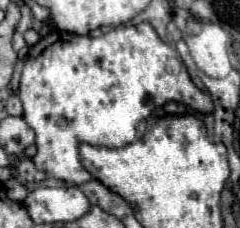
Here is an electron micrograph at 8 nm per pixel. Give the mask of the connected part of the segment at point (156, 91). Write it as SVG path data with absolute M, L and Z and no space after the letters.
M148 22L136 26L118 26L102 36L78 36L64 30L52 30L40 38L36 46L30 46L30 52L24 60L24 70L20 76L18 98L22 100L24 120L36 134L38 154L32 158L36 168L66 182L66 184L84 184L92 180L92 174L80 162L80 144L88 142L94 146L118 148L136 140L136 128L142 118L152 114L152 108L164 106L170 100L182 102L184 106L208 114L214 110L212 100L206 92L198 90L188 78L186 66L182 64L178 52L162 42Z

